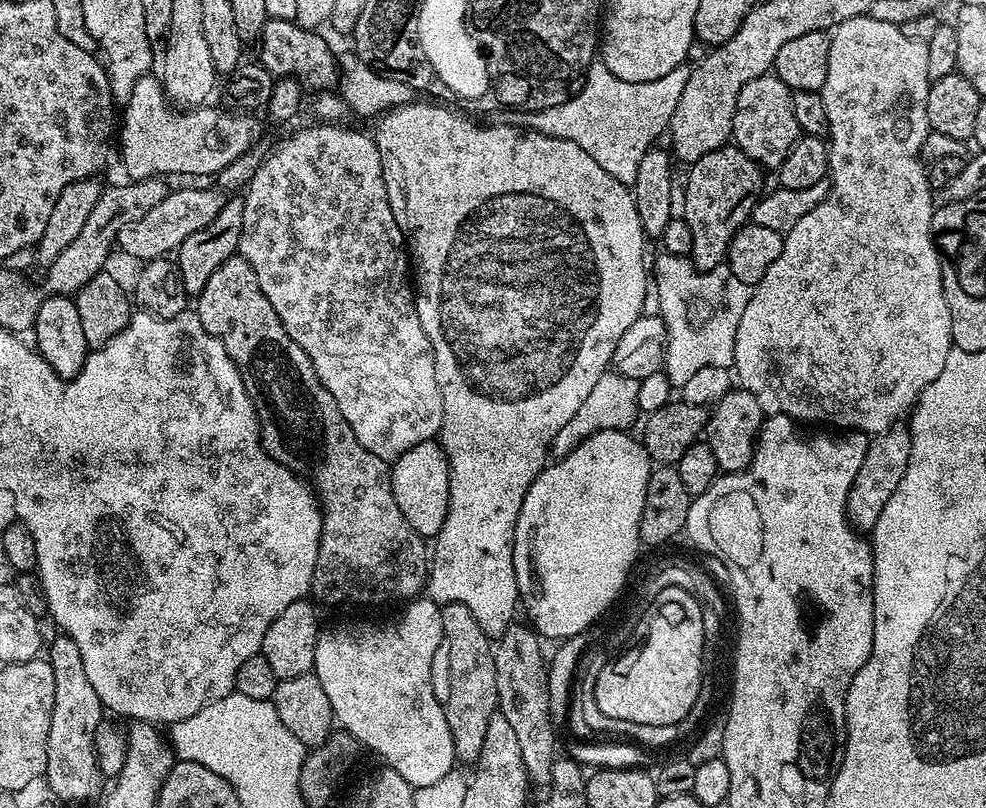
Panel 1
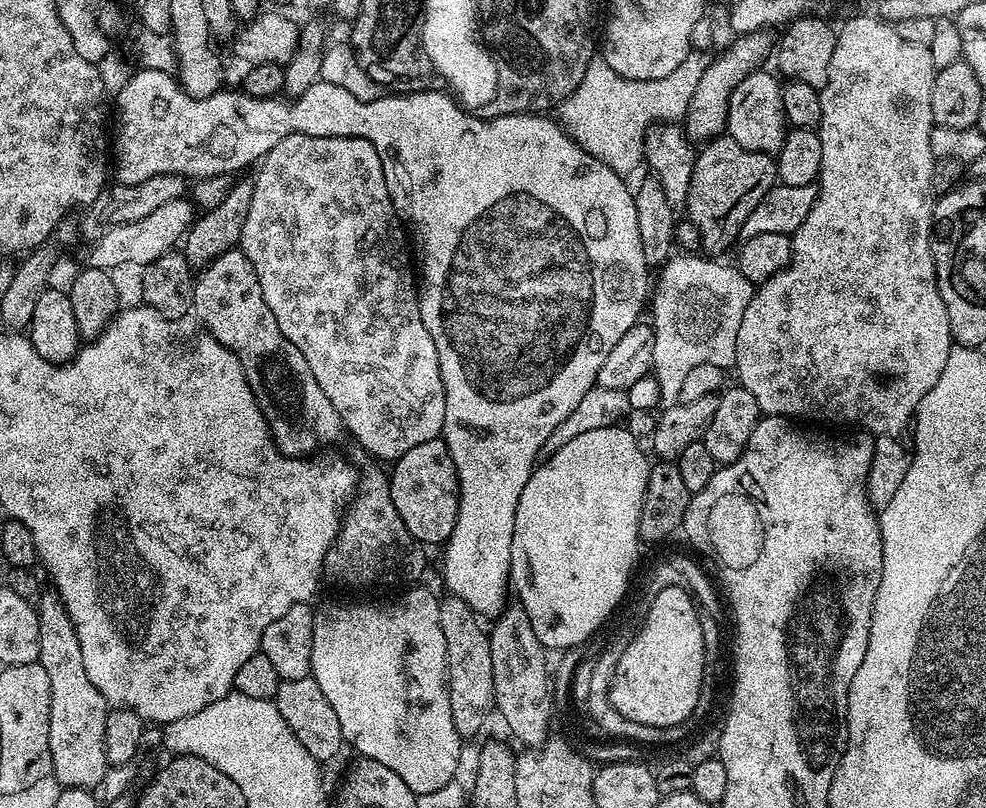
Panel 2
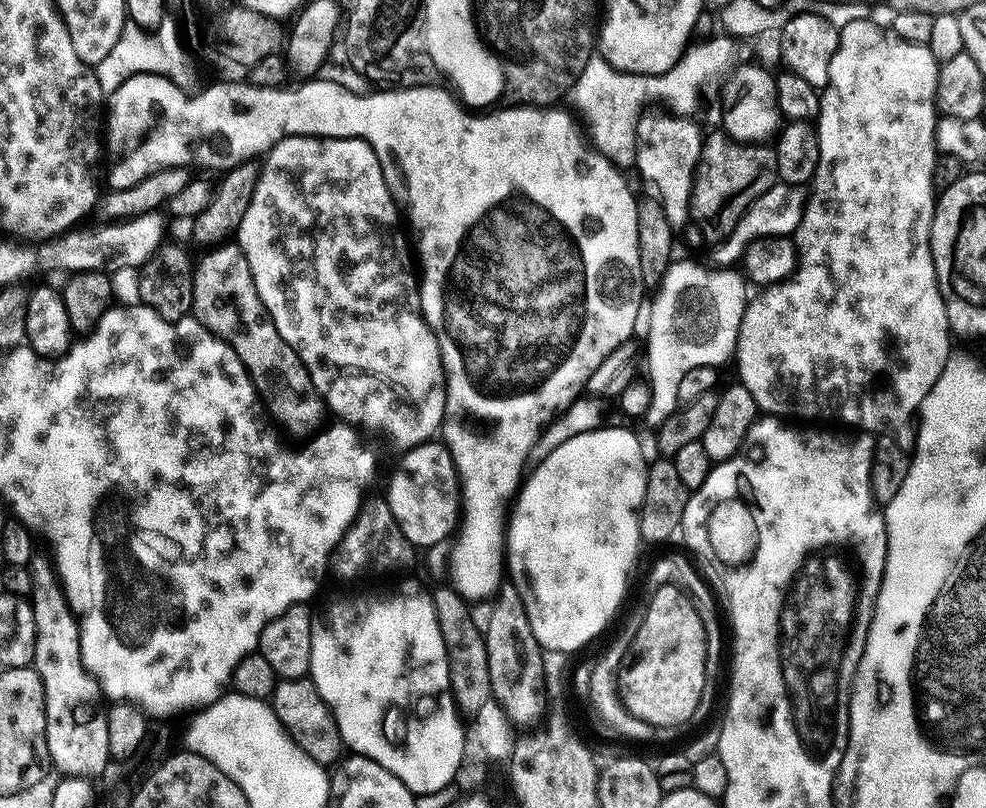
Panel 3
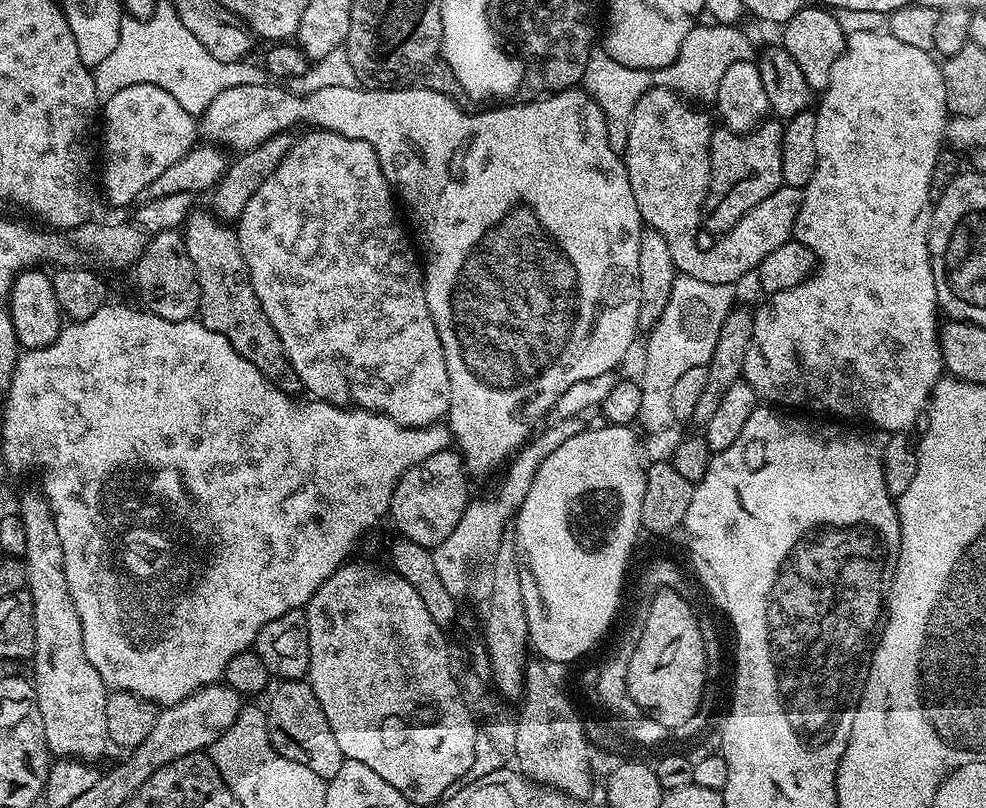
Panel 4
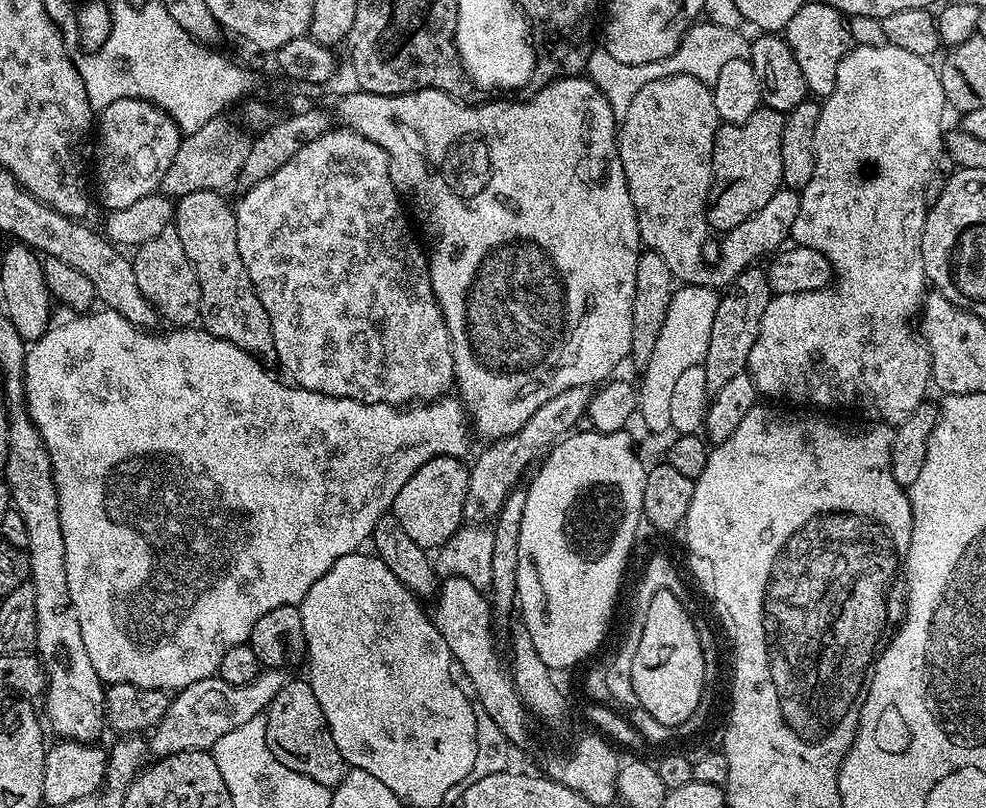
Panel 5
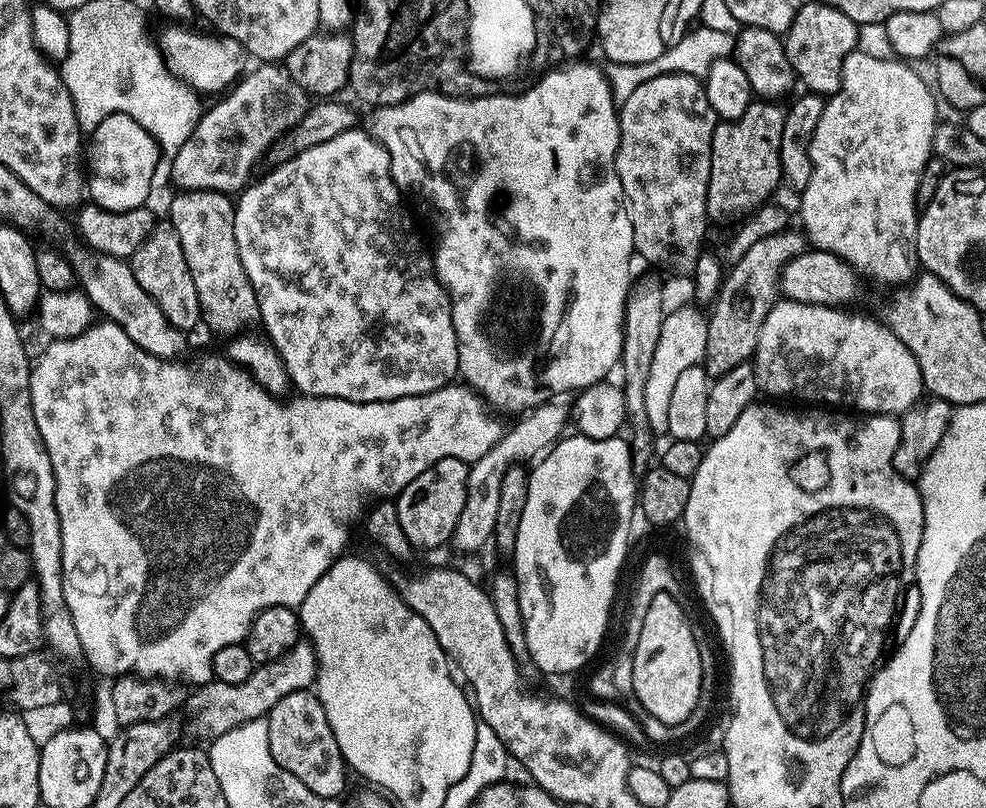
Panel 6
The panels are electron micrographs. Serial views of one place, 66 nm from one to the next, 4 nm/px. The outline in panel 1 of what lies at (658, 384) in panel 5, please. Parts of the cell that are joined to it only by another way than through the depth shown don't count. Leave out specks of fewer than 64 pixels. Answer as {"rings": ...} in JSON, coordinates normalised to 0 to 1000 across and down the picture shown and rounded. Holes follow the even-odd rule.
{"rings":[[[669,312],[663,329],[661,345],[667,358],[668,390],[676,406],[676,428],[673,437],[673,459],[684,480],[696,475],[697,469],[717,453],[737,455],[744,453],[744,421],[747,418],[748,401],[753,396],[753,384],[763,366],[762,353],[749,348],[738,328],[724,334],[709,335],[699,318]]]}

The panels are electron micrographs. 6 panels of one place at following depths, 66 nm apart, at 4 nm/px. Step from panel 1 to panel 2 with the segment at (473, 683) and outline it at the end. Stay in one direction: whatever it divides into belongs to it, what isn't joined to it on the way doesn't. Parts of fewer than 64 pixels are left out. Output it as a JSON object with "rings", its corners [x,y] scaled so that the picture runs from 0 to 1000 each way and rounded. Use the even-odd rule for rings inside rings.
{"rings":[[[457,735],[451,736],[446,745],[444,770],[448,775],[448,790],[452,790],[452,845],[454,863],[456,864],[456,884],[460,889],[460,903],[469,913],[479,911],[495,891],[495,885],[500,885],[503,865],[501,864],[501,824],[497,824],[497,795],[495,782],[486,772],[485,760],[469,740]]]}

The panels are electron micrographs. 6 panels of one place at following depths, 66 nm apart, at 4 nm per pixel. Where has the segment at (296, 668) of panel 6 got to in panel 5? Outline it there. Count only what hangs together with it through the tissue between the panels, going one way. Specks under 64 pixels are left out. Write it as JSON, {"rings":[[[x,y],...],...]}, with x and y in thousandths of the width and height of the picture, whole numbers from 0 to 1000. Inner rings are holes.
{"rings":[[[273,827],[265,830],[256,847],[249,849],[233,849],[233,844],[223,840],[222,835],[205,839],[205,844],[197,844],[193,849],[184,851],[170,868],[168,884],[153,902],[149,912],[150,929],[155,937],[161,938],[201,928],[213,928],[233,903],[241,903],[254,889],[265,885],[271,877],[273,869],[286,854],[286,849],[294,840],[291,830]]]}

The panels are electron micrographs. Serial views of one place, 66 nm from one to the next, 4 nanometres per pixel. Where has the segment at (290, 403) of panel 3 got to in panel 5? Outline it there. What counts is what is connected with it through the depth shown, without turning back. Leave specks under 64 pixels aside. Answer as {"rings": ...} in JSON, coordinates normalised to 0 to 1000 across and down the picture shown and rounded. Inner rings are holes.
{"rings":[[[197,235],[176,252],[176,281],[189,309],[189,319],[199,330],[203,355],[203,396],[206,410],[237,423],[261,443],[279,442],[274,394],[254,349],[254,339],[241,314],[239,264],[223,238]]]}

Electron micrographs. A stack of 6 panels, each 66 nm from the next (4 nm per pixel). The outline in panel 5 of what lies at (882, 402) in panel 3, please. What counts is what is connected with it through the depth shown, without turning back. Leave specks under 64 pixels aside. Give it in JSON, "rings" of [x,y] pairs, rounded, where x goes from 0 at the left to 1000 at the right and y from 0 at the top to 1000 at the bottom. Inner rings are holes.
{"rings":[[[891,52],[891,53],[892,53],[892,54],[872,54],[872,56],[870,56],[870,57],[869,57],[869,59],[868,59],[868,56],[867,56],[867,57],[864,57],[864,58],[861,58],[861,62],[860,62],[860,66],[858,66],[858,68],[856,68],[856,71],[855,71],[855,72],[854,72],[854,77],[853,77],[853,78],[852,78],[852,80],[851,80],[851,82],[850,82],[850,97],[849,97],[849,98],[848,98],[848,100],[847,100],[847,101],[846,101],[846,111],[845,111],[845,113],[844,113],[844,115],[843,115],[843,116],[841,116],[841,119],[840,119],[840,120],[838,120],[838,123],[837,123],[837,124],[836,124],[836,125],[835,125],[835,127],[833,127],[833,130],[832,130],[832,145],[831,145],[831,146],[830,146],[830,161],[826,161],[826,191],[827,191],[827,192],[828,192],[828,204],[827,204],[827,205],[826,205],[826,220],[822,220],[822,225],[820,225],[820,226],[819,226],[819,228],[818,228],[818,230],[817,230],[817,231],[816,231],[816,233],[814,233],[814,234],[813,234],[813,236],[812,236],[812,238],[811,238],[811,259],[810,259],[810,260],[809,260],[809,270],[805,270],[805,280],[804,280],[804,281],[803,281],[803,290],[802,290],[802,296],[803,296],[803,297],[804,297],[804,298],[806,298],[806,301],[807,301],[807,302],[808,302],[808,303],[810,303],[810,306],[813,306],[813,307],[825,307],[825,308],[826,308],[826,309],[830,309],[830,311],[831,311],[831,312],[833,312],[833,314],[834,314],[834,316],[835,316],[835,317],[836,317],[836,318],[837,318],[837,319],[839,319],[839,322],[841,322],[841,323],[842,323],[842,324],[843,324],[843,327],[844,327],[844,335],[845,335],[845,338],[846,338],[846,345],[845,345],[845,348],[844,348],[844,350],[843,350],[843,351],[841,351],[841,353],[840,353],[840,355],[839,355],[839,356],[831,356],[831,358],[830,358],[830,359],[826,359],[826,360],[825,360],[825,361],[810,361],[810,363],[809,363],[809,364],[793,364],[793,365],[792,365],[792,366],[789,366],[789,365],[784,365],[784,368],[783,368],[783,371],[782,371],[782,374],[781,374],[781,375],[780,375],[780,376],[776,376],[776,377],[774,377],[774,381],[773,381],[773,385],[775,385],[775,387],[773,387],[773,389],[772,389],[772,391],[771,391],[771,392],[769,392],[769,400],[770,400],[770,403],[771,403],[771,412],[770,412],[770,413],[769,413],[769,418],[768,418],[768,420],[767,420],[767,422],[766,422],[766,423],[765,423],[765,433],[761,433],[761,443],[760,443],[760,444],[759,444],[759,454],[758,454],[758,457],[757,457],[757,459],[758,459],[758,462],[759,462],[759,464],[760,464],[760,465],[762,465],[762,468],[763,468],[763,472],[764,472],[764,473],[766,473],[766,474],[767,474],[767,483],[768,483],[768,486],[770,486],[770,489],[771,489],[771,490],[772,490],[772,491],[775,491],[775,490],[780,490],[780,493],[779,493],[779,491],[775,491],[775,493],[778,493],[778,494],[779,494],[779,495],[780,495],[780,496],[783,496],[783,498],[791,498],[791,496],[787,496],[787,495],[800,495],[800,498],[801,498],[801,499],[803,499],[803,500],[825,500],[825,502],[826,502],[826,504],[828,504],[828,505],[825,505],[825,506],[828,506],[828,507],[836,507],[836,506],[832,506],[832,505],[873,505],[873,507],[874,507],[874,509],[876,509],[876,510],[889,510],[889,512],[890,512],[890,514],[892,514],[892,515],[889,515],[889,516],[891,516],[891,519],[892,519],[892,520],[894,520],[894,521],[897,521],[897,522],[900,522],[900,524],[902,524],[902,525],[904,525],[904,526],[906,526],[906,527],[909,527],[909,526],[912,526],[912,525],[913,525],[913,524],[914,524],[914,522],[916,522],[916,520],[918,520],[918,519],[919,519],[919,517],[923,517],[923,512],[927,512],[927,507],[928,507],[928,506],[929,506],[929,505],[930,505],[930,504],[931,504],[931,501],[933,501],[933,500],[935,500],[935,499],[938,499],[938,495],[939,495],[939,491],[940,491],[940,490],[937,490],[937,489],[939,489],[939,488],[940,488],[940,485],[941,485],[941,475],[942,475],[942,480],[943,480],[943,472],[944,472],[944,470],[945,470],[945,444],[944,444],[944,443],[942,443],[942,442],[941,442],[941,427],[940,427],[940,426],[938,426],[938,425],[937,425],[937,422],[936,422],[936,420],[934,420],[934,417],[933,417],[933,416],[932,416],[932,415],[931,415],[931,411],[930,411],[930,407],[929,407],[929,406],[928,406],[928,405],[927,405],[927,397],[928,397],[928,396],[929,396],[929,395],[930,395],[930,391],[931,391],[931,387],[932,387],[932,386],[933,386],[933,385],[934,385],[934,381],[935,381],[935,377],[936,377],[936,375],[937,375],[937,369],[938,369],[938,365],[939,365],[939,343],[938,343],[938,340],[937,340],[937,325],[936,325],[936,324],[935,324],[935,285],[936,285],[936,283],[937,283],[937,269],[938,269],[938,266],[939,266],[939,254],[938,254],[938,251],[937,251],[937,226],[938,226],[938,225],[939,225],[939,220],[940,220],[940,219],[941,219],[941,217],[942,217],[942,215],[943,215],[943,210],[944,210],[944,209],[945,209],[945,205],[946,205],[946,203],[948,203],[948,202],[949,202],[949,194],[950,194],[950,193],[952,193],[952,192],[954,192],[954,188],[955,188],[955,184],[956,184],[956,183],[957,183],[957,170],[956,170],[956,168],[957,168],[957,166],[958,166],[958,163],[959,163],[959,158],[958,158],[958,156],[957,156],[957,157],[956,157],[956,153],[957,153],[957,139],[958,139],[958,140],[959,140],[959,125],[958,125],[958,121],[957,121],[957,113],[956,113],[956,111],[955,111],[955,101],[954,101],[954,100],[953,100],[953,90],[952,90],[952,88],[950,88],[950,85],[949,85],[949,84],[948,84],[948,83],[946,83],[946,80],[945,80],[945,84],[944,84],[944,82],[943,82],[943,80],[941,80],[941,79],[944,79],[944,78],[942,78],[942,75],[941,75],[941,74],[940,74],[940,73],[938,73],[938,71],[935,71],[935,69],[932,69],[932,68],[931,68],[931,67],[923,67],[923,62],[911,62],[911,57],[907,57],[907,56],[906,56],[906,54],[902,54],[902,53],[900,53],[900,52]]]}

